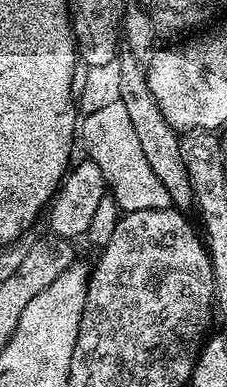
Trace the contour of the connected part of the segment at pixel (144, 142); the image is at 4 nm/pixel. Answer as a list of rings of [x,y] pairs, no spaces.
[[[121,44],[117,50],[117,64],[119,67],[118,91],[120,102],[129,113],[131,126],[138,135],[139,145],[143,154],[150,163],[151,170],[162,181],[163,186],[169,192],[169,199],[175,208],[188,211],[193,208],[192,188],[190,179],[186,175],[186,163],[182,163],[182,151],[180,150],[181,134],[166,123],[166,119],[154,101],[153,93],[149,90],[147,74],[143,71],[141,62],[133,57],[128,45]]]

